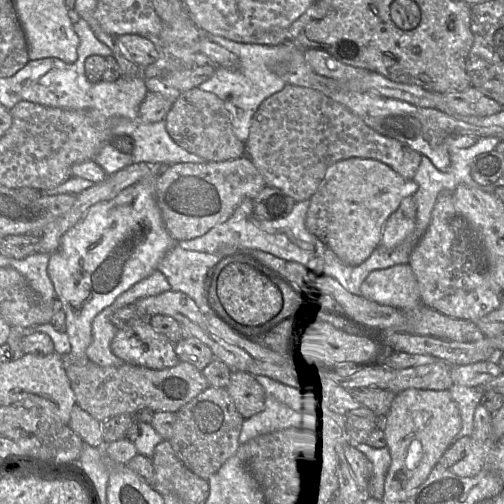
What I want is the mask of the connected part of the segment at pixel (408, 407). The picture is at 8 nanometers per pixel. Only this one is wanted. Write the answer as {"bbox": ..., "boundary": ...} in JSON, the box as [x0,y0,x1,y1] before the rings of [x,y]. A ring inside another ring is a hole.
{"bbox":[379,389,461,502],"boundary":[[[406,389],[395,395],[390,410],[383,418],[379,418],[386,447],[391,455],[391,465],[384,481],[384,495],[382,502],[405,502],[413,492],[427,479],[438,461],[453,443],[461,430],[461,416],[457,404],[451,398],[449,390],[420,390]]]}

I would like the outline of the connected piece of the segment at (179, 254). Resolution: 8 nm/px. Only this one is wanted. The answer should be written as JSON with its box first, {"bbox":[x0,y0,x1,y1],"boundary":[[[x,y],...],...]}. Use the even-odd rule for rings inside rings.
{"bbox":[157,244,222,315],"boundary":[[[175,244],[157,266],[173,291],[188,295],[204,315],[216,315],[211,309],[205,289],[205,276],[222,259],[199,251],[184,250]]]}

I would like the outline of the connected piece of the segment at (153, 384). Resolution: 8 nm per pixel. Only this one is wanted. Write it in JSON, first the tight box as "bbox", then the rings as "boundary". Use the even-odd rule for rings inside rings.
{"bbox":[61,353,209,422],"boundary":[[[70,353],[61,358],[76,405],[99,422],[120,414],[133,414],[141,408],[176,414],[209,387],[201,371],[182,361],[170,368],[154,370],[131,364],[103,367],[89,361],[86,356],[76,359]]]}

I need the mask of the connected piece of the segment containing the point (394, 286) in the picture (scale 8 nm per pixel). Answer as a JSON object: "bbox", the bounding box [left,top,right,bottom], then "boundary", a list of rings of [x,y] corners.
{"bbox":[360,264,422,310],"boundary":[[[409,264],[371,272],[361,284],[360,296],[400,310],[422,304],[418,283]]]}

